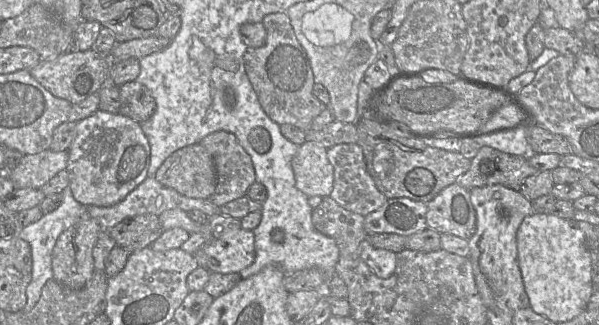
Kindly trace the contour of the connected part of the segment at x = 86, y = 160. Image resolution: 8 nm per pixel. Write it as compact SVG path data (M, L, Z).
M102 110L77 122L66 169L72 194L82 205L112 206L119 203L148 177L149 164L150 144L141 123Z

